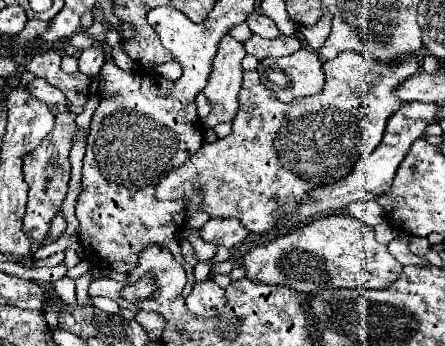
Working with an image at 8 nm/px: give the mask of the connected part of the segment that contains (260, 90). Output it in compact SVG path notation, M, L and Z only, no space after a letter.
M340 53L340 57L324 63L326 85L322 93L306 97L304 101L294 101L294 105L278 101L278 97L260 83L256 71L244 71L240 111L232 121L230 135L214 143L204 143L202 149L194 153L184 165L172 169L156 185L154 197L160 201L184 199L188 203L192 191L200 185L204 187L204 203L200 209L210 217L236 217L250 233L268 233L276 219L292 213L294 207L306 199L312 187L346 177L352 171L352 165L360 161L360 157L372 153L378 147L388 119L402 105L396 89L418 69L420 61L416 55L408 55L404 61L396 61L396 65L380 65L380 61L372 61L360 53Z

